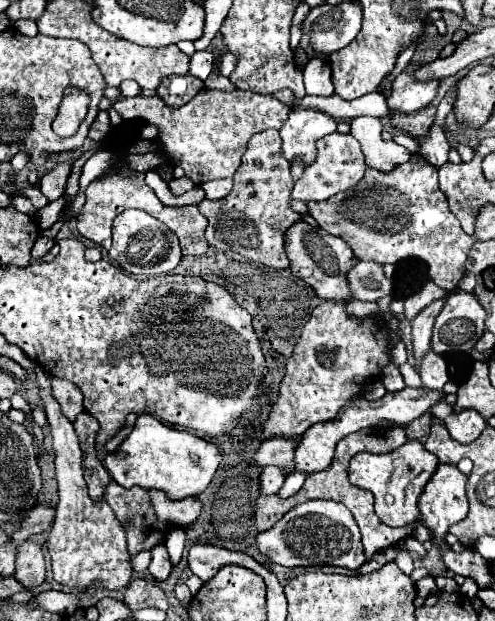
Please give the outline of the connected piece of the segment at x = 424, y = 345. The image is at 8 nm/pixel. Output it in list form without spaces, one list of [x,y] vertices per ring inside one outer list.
[[[443,299],[431,303],[429,307],[425,307],[411,323],[411,333],[413,333],[413,353],[415,353],[415,371],[419,371],[421,367],[421,359],[423,355],[427,355],[431,351],[431,335],[433,335],[433,325],[435,325],[435,317],[439,315],[441,307],[443,307]]]

